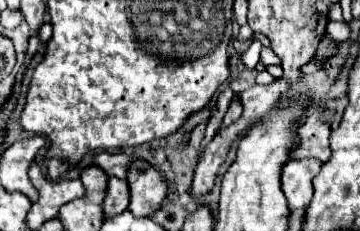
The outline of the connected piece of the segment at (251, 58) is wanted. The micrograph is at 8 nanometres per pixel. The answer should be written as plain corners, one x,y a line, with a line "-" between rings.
252,40
252,42
250,42
250,48
248,48
246,54
242,56
242,62
244,62
248,68
254,68
254,66
258,64
260,50
262,50
262,44
260,44
258,40

